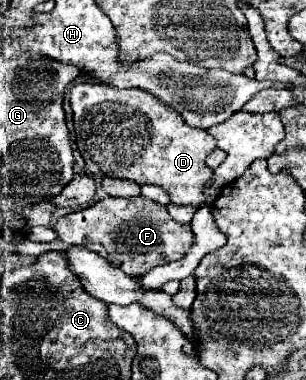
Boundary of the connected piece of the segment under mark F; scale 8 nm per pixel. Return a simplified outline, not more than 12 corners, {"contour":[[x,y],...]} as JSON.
{"contour":[[141,196],[61,216],[81,244],[133,278],[181,260],[189,224]]}

